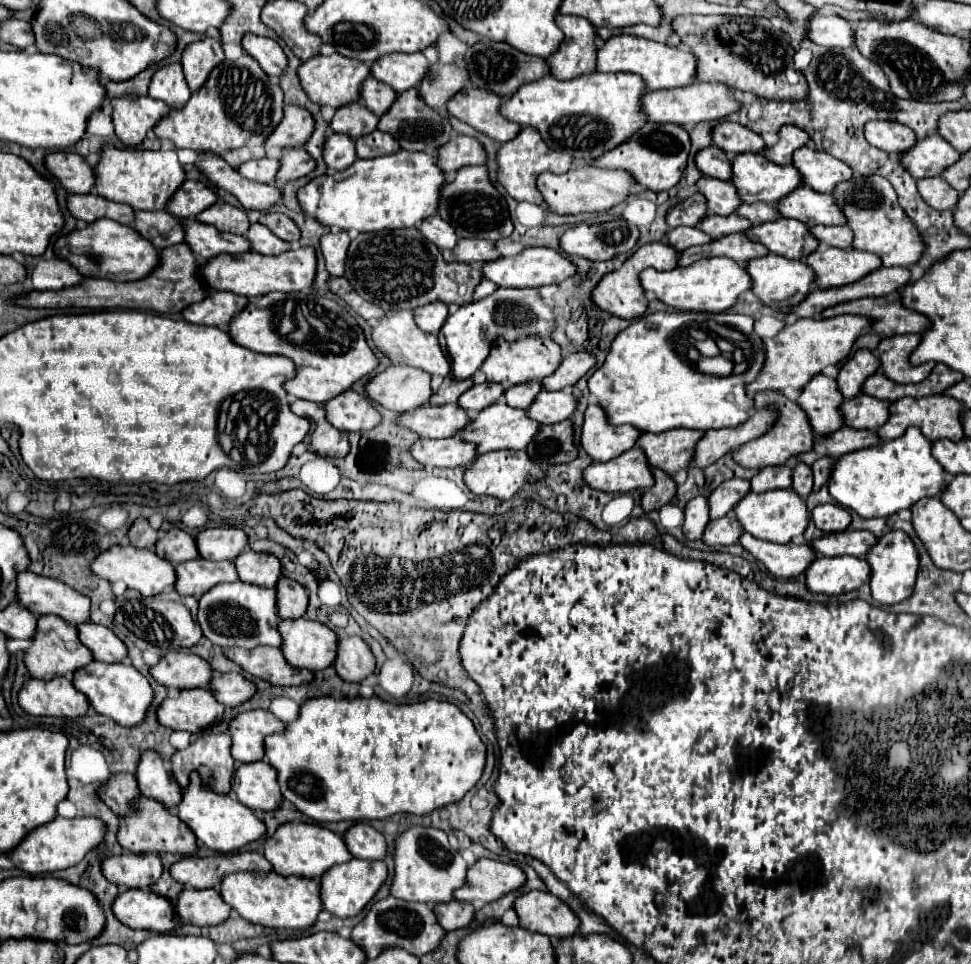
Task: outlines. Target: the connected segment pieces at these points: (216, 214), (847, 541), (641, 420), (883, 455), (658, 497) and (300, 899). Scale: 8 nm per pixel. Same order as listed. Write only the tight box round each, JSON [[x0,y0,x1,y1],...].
[[196,203,250,235],[812,531,876,557],[590,311,764,433],[830,427,948,519],[642,469,676,513],[218,873,322,929]]

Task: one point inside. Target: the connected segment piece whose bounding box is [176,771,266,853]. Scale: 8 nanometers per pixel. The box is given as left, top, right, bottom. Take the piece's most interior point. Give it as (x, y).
(222, 823)

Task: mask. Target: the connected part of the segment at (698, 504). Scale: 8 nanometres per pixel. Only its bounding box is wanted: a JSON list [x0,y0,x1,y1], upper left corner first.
[684,497,710,541]

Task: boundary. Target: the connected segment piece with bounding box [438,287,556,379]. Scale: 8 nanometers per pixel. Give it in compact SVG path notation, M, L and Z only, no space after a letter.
M498 287L492 295L472 301L452 313L444 327L438 333L438 341L444 347L444 353L452 351L452 375L456 379L472 377L480 365L486 361L494 341L518 341L520 337L550 337L554 331L556 313L544 299L538 295L538 289L510 289Z

